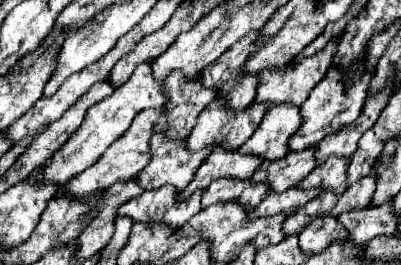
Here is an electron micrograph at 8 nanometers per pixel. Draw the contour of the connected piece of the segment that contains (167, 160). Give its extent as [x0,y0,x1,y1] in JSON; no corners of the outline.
[136,134,212,192]

